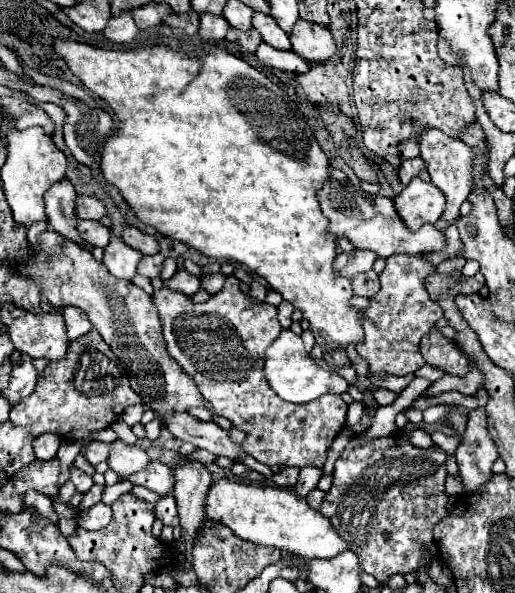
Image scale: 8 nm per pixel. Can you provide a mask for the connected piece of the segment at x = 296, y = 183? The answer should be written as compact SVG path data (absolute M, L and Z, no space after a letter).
M55 40L53 50L59 58L63 58L69 66L69 70L81 80L81 84L95 92L101 100L105 100L115 116L117 116L117 136L111 136L101 152L101 172L103 178L113 184L123 200L131 206L135 216L153 226L161 236L179 240L211 258L221 258L221 260L231 260L245 264L249 270L265 278L271 286L271 290L279 292L287 302L291 302L297 310L303 312L303 318L309 322L311 332L315 336L315 342L325 350L335 350L339 346L347 344L359 344L363 340L363 328L361 320L365 318L357 308L349 306L349 298L353 296L351 292L351 280L349 278L339 278L333 274L333 260L337 258L337 244L335 240L327 234L327 218L323 218L317 202L317 190L323 186L323 182L329 178L329 160L319 148L313 130L309 128L305 116L299 112L295 102L289 100L283 88L273 84L267 76L257 72L253 66L243 62L241 58L235 58L223 48L213 48L209 52L203 52L201 58L191 58L185 52L175 52L167 46L145 46L141 50L105 50L105 48L95 48L89 44L81 44L75 40Z

